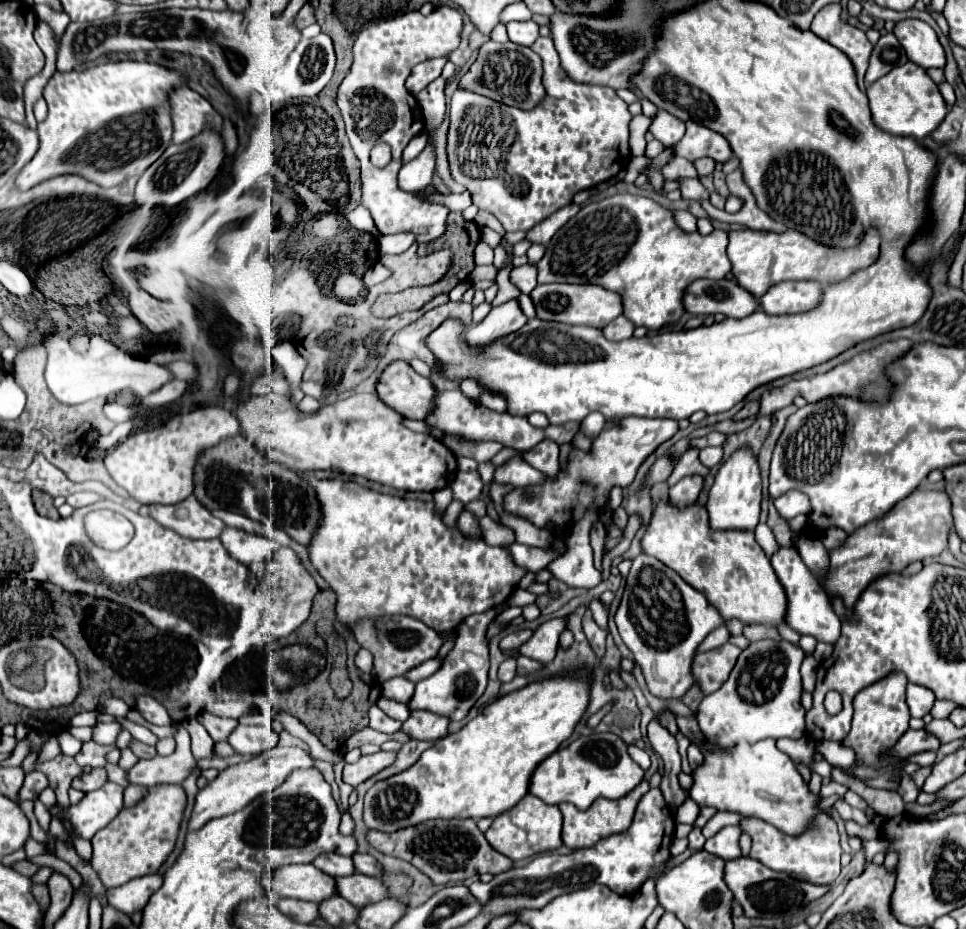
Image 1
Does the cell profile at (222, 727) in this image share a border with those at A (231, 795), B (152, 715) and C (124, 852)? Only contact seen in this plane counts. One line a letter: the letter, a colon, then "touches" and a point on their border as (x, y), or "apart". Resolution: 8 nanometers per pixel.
A: apart
B: apart
C: apart

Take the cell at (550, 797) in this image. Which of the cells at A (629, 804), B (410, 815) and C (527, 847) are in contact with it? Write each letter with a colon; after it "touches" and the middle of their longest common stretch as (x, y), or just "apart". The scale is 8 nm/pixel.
A: touches (598, 797)
B: touches (537, 765)
C: touches (542, 799)

